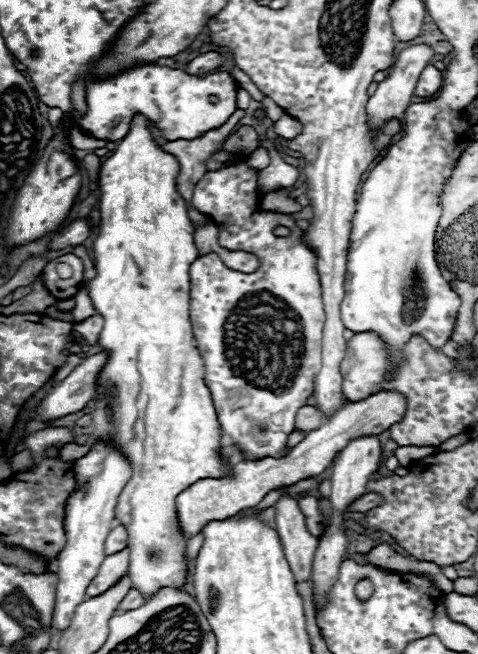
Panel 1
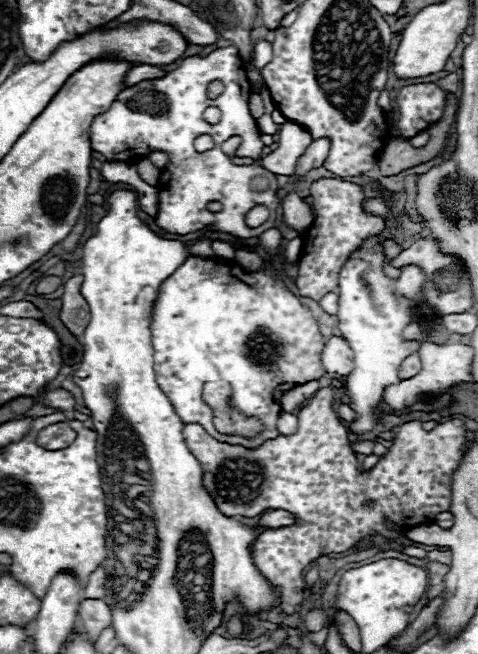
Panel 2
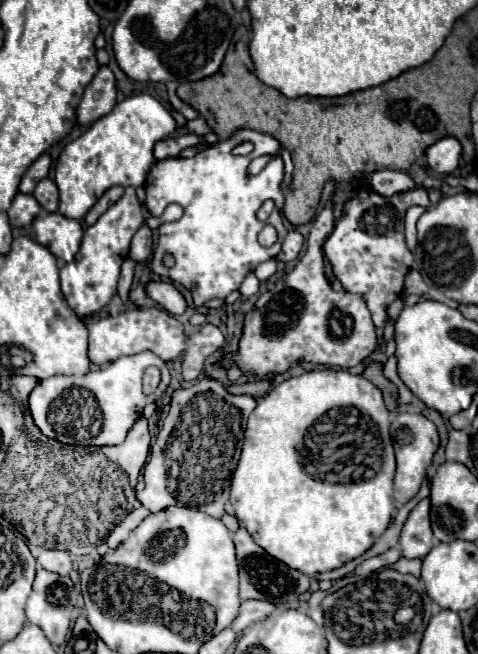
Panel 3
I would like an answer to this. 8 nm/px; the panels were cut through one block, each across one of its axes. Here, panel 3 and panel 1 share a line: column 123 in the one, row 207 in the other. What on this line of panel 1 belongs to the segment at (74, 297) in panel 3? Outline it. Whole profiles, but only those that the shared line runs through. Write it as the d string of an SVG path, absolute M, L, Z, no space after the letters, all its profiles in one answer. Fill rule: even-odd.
M238 154L236 160L232 160L226 168L206 172L194 188L192 204L216 222L218 244L222 248L230 252L244 250L256 254L262 262L256 272L244 274L228 268L216 252L210 252L206 256L200 256L190 266L190 320L198 348L204 358L204 380L212 392L222 432L230 436L232 444L238 444L242 450L246 450L252 460L260 460L266 456L286 456L284 450L288 434L294 430L294 416L298 408L306 406L306 400L314 394L314 378L320 370L324 304L320 276L316 270L316 256L302 244L302 230L296 226L292 214L262 210L258 194L258 170L248 166L248 156ZM278 226L290 228L290 236L276 236L274 228Z

